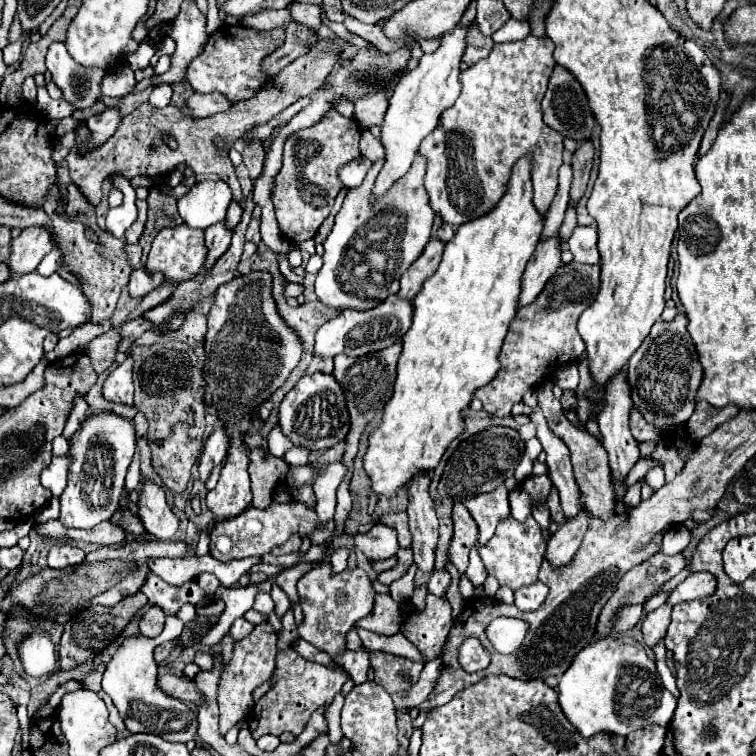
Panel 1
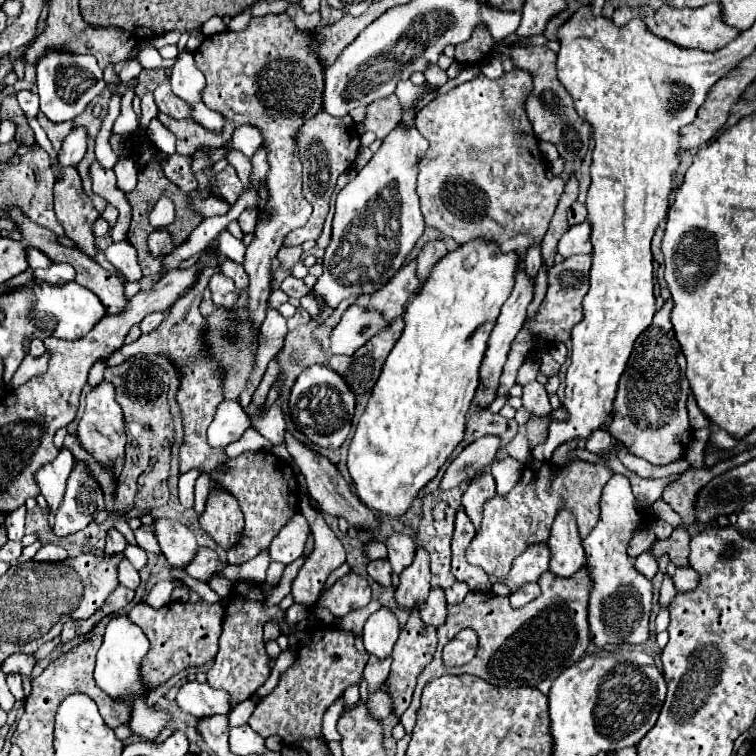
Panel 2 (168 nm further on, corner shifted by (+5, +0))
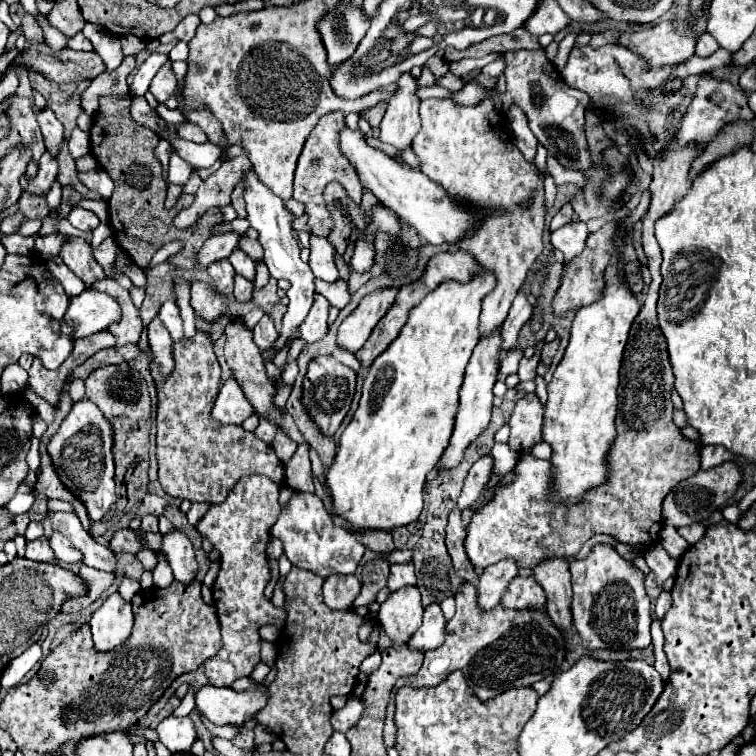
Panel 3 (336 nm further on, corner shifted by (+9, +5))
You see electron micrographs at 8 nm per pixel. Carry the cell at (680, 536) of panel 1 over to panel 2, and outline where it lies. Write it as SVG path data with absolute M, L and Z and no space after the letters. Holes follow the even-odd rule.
M645 551L645 553L641 553L641 555L635 559L635 567L637 567L637 571L641 571L647 579L653 579L653 575L655 575L657 569L659 569L659 563L657 563L653 551Z

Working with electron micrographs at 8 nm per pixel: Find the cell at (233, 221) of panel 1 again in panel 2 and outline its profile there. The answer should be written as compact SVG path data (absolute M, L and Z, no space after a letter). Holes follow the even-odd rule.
M223 229L219 235L217 235L217 241L219 241L219 253L233 259L235 263L243 263L243 255L245 255L245 247L239 239L235 239L227 229Z

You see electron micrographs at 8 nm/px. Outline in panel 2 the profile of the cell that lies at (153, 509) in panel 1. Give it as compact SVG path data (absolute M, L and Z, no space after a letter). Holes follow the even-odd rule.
M155 519L153 529L155 529L155 537L161 545L161 551L171 565L181 567L181 565L191 563L191 559L195 557L195 553L199 549L197 539L191 533L191 529L187 529L179 521L171 521L171 519Z

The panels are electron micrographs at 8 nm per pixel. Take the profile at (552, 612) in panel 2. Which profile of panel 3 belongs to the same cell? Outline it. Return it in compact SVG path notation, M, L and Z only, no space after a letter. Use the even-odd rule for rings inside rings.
M465 582L455 594L455 616L445 628L445 642L437 650L425 652L421 670L415 676L397 680L387 706L385 726L383 726L383 744L389 750L395 744L395 728L391 730L395 714L395 695L403 686L429 688L441 684L451 672L461 670L467 686L481 698L489 700L511 688L531 686L537 680L551 678L555 672L561 672L565 666L565 642L563 634L553 626L545 612L537 610L505 610L495 606L489 612L477 608L477 590Z

